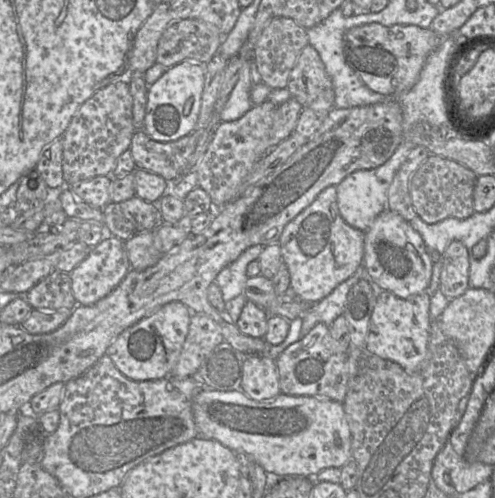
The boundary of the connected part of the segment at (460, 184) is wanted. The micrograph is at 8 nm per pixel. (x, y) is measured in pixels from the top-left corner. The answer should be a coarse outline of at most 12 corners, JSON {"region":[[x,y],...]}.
{"region":[[430,154],[410,177],[427,224],[475,212],[477,175]]}

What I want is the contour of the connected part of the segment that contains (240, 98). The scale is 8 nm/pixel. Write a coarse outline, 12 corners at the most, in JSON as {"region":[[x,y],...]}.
{"region":[[250,62],[220,112],[221,121],[235,121],[252,108]]}

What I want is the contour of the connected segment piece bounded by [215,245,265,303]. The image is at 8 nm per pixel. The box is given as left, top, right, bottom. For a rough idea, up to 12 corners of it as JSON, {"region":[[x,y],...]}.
{"region":[[263,245],[246,249],[223,268],[215,282],[224,302],[244,294],[247,266]]}

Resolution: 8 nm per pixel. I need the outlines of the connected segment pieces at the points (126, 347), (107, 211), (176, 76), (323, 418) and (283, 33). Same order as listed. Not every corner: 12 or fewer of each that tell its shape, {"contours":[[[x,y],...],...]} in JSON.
{"contours":[[[170,302],[106,354],[127,378],[171,375],[192,313]],[[138,196],[103,209],[106,234],[127,241],[164,224]],[[206,63],[148,86],[143,130],[171,142],[196,129]],[[201,389],[199,436],[270,477],[352,460],[343,403]],[[293,19],[270,20],[253,59],[262,82],[287,88],[290,72],[308,44]]]}

